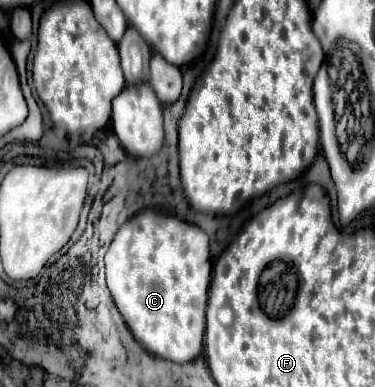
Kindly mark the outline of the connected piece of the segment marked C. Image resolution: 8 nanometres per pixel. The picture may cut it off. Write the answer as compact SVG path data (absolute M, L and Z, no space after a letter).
M154 210L132 216L106 252L106 284L128 328L150 354L172 362L190 362L202 352L210 270L206 232Z

